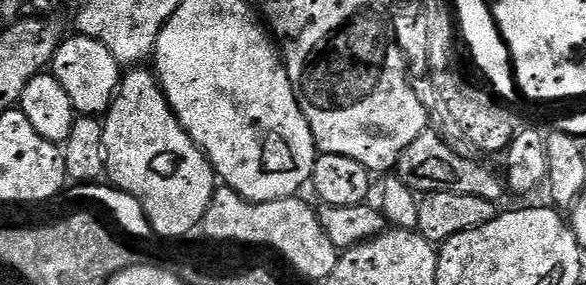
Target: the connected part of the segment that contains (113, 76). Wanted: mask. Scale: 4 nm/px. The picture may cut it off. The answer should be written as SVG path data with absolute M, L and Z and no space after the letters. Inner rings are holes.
M79 33L63 38L54 54L52 73L60 88L68 92L68 100L72 100L75 115L78 116L105 115L114 103L118 84L124 77L123 67L119 66L116 56L112 56L100 40L92 40Z

